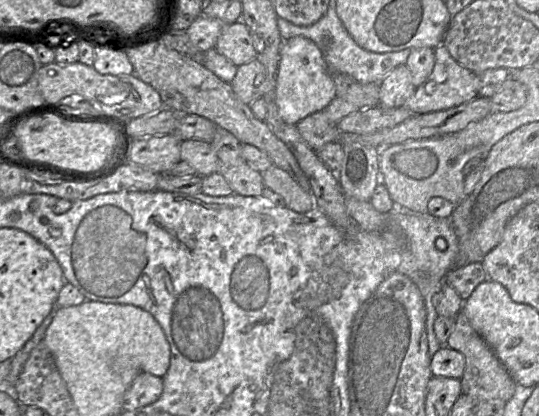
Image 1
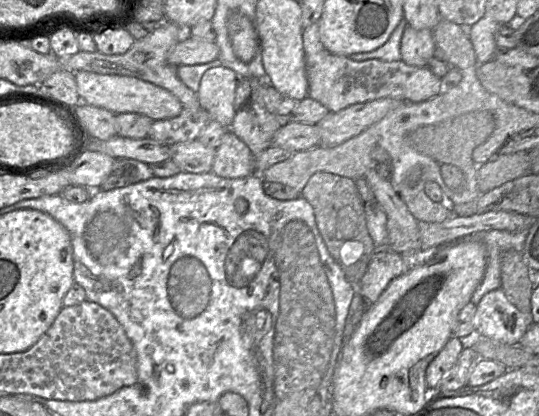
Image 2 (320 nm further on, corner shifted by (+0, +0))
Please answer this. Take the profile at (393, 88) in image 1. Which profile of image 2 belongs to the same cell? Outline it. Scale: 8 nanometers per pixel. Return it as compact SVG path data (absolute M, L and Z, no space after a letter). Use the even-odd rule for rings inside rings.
M407 25L400 45L401 61L410 66L426 67L433 57L436 44L433 30L416 30Z

